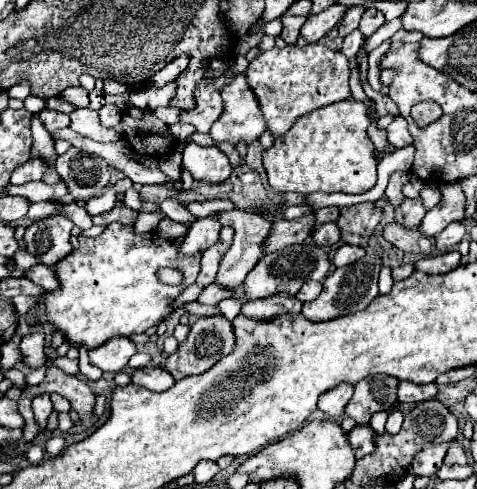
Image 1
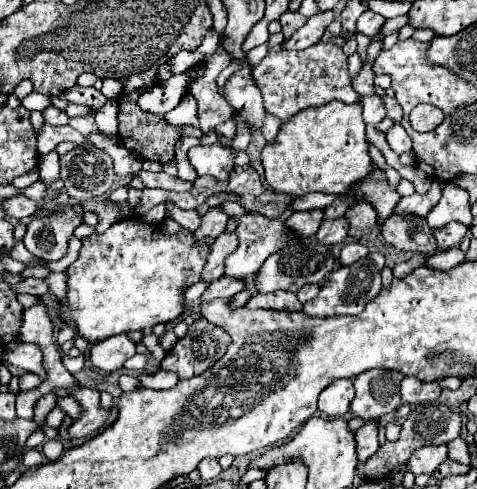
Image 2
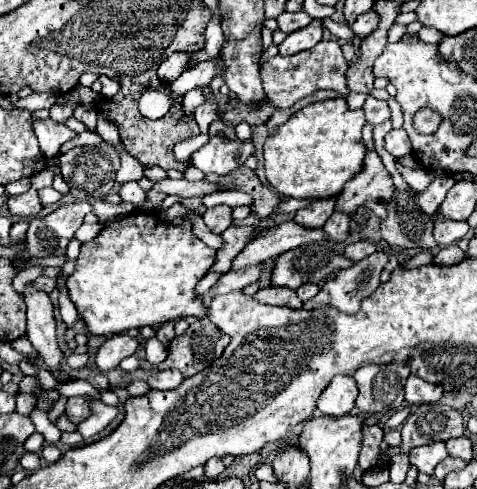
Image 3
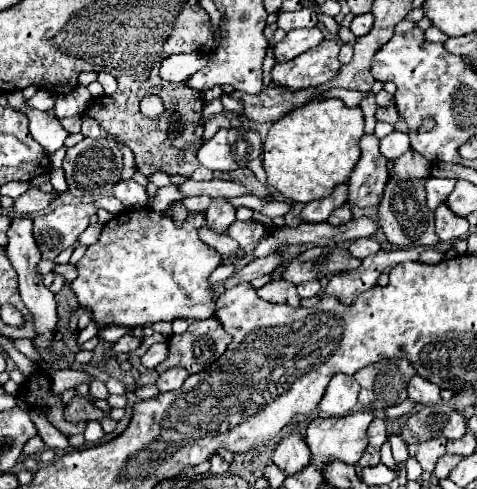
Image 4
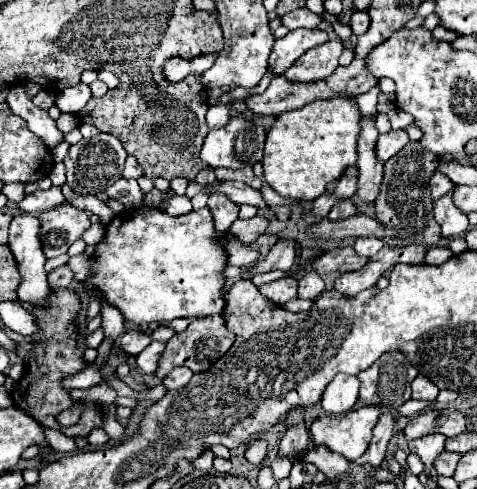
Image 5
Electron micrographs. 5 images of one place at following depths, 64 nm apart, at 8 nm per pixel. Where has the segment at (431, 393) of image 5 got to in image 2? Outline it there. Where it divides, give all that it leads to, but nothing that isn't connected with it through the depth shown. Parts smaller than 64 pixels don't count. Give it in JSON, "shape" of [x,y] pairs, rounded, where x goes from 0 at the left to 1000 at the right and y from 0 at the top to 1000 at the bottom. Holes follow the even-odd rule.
{"shape":[[[868,769],[847,773],[843,789],[839,789],[843,822],[851,822],[851,826],[901,826],[901,822],[914,822],[922,802],[927,802],[927,793],[922,793],[918,781],[893,785],[893,781],[881,781]]]}

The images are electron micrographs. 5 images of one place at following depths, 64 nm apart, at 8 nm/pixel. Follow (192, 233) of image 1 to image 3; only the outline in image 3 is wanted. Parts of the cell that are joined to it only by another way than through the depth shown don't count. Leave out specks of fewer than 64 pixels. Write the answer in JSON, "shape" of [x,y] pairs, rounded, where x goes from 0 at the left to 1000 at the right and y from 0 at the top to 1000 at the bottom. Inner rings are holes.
{"shape":[[[449,421],[436,425],[423,438],[436,466],[444,466],[449,479],[465,479],[486,458],[486,425],[482,421]]]}

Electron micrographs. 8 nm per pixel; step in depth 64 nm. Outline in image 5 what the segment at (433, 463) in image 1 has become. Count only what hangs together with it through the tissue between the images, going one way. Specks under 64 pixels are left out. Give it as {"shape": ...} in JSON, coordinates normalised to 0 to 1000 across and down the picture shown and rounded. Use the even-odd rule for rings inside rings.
{"shape":[[[897,888],[897,892],[885,892],[885,896],[860,900],[855,912],[860,912],[860,924],[868,924],[885,937],[885,945],[893,949],[893,961],[901,961],[910,937],[931,920],[931,900],[935,900],[935,892]]]}

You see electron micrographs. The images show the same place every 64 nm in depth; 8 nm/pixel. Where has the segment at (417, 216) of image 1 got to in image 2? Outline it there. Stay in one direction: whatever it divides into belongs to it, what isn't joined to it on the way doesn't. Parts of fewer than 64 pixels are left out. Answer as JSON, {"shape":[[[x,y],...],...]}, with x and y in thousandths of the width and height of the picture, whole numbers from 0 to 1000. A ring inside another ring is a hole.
{"shape":[[[910,368],[901,389],[893,397],[864,397],[864,401],[851,401],[834,413],[830,421],[830,434],[839,438],[872,438],[872,442],[897,442],[897,434],[922,413],[922,401],[927,401],[927,384],[931,384],[935,372],[918,372]]]}

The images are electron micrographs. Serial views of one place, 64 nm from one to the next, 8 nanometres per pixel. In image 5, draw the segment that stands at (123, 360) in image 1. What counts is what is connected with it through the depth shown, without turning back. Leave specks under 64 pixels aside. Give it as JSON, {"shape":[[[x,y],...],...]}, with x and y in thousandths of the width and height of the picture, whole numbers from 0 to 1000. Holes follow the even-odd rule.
{"shape":[[[273,671],[252,687],[252,712],[273,728],[289,728],[314,699],[319,699],[319,687],[289,671]]]}

